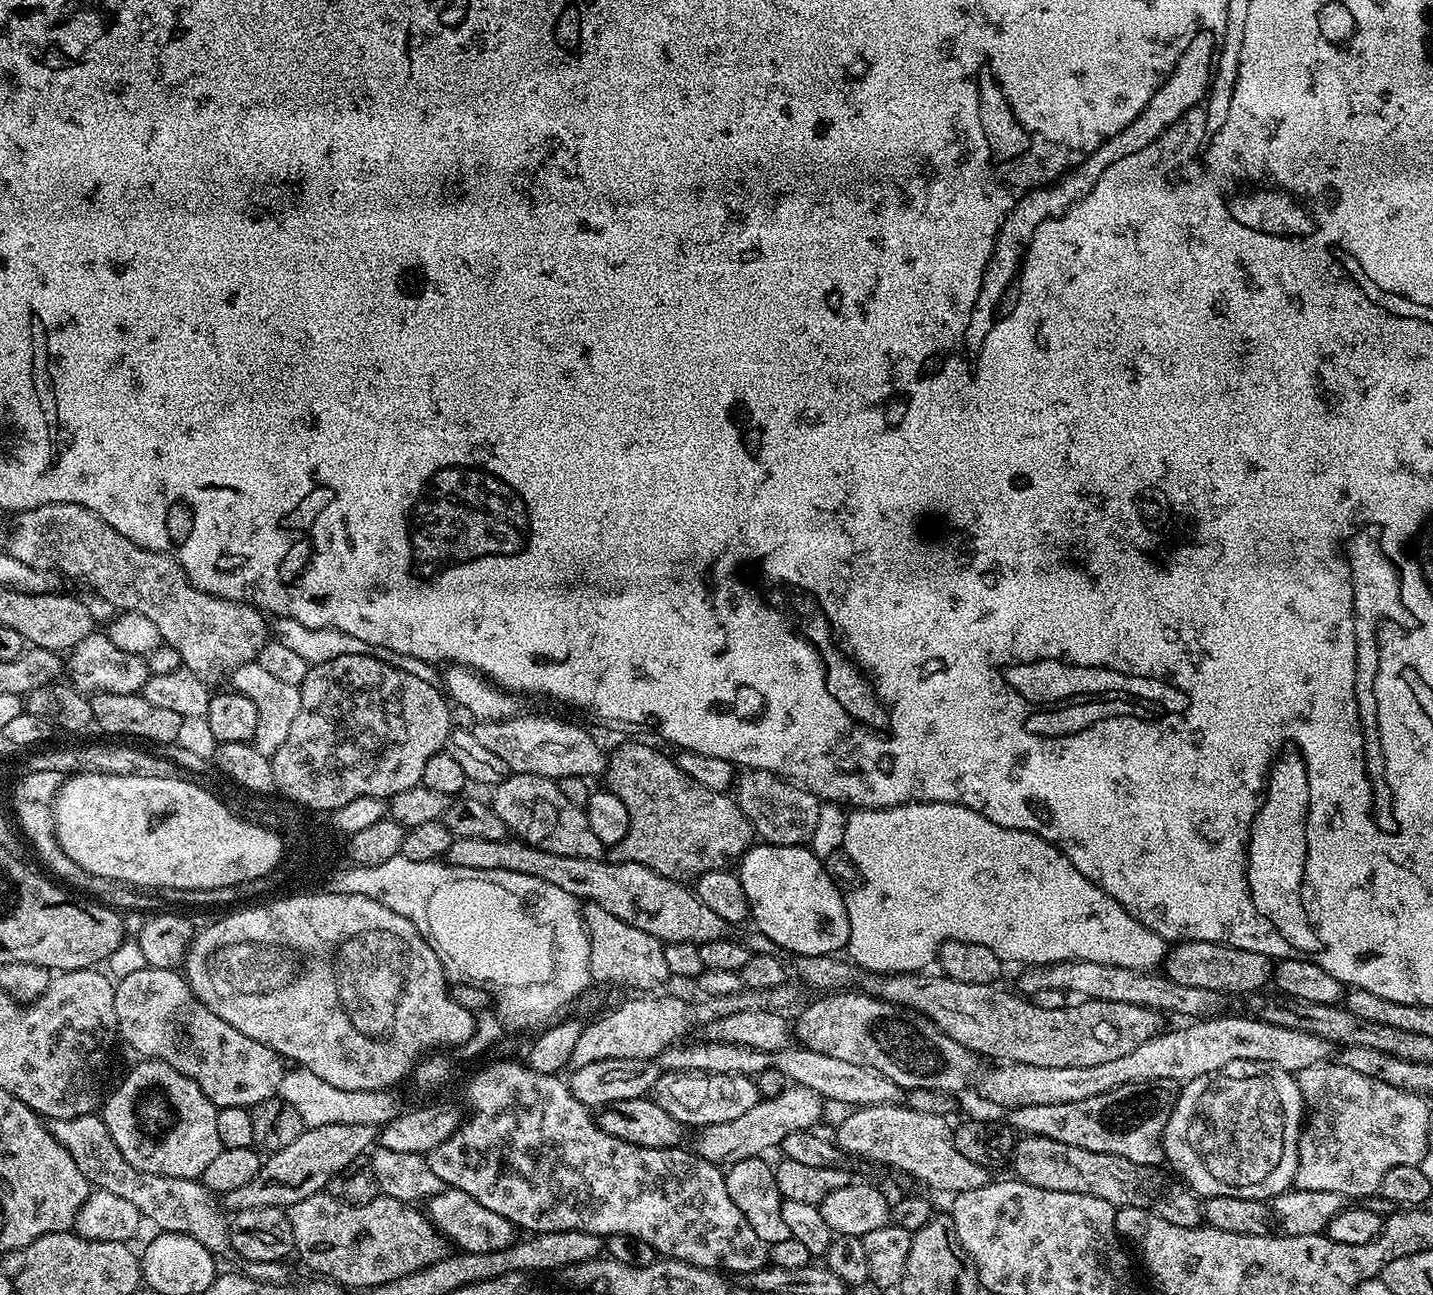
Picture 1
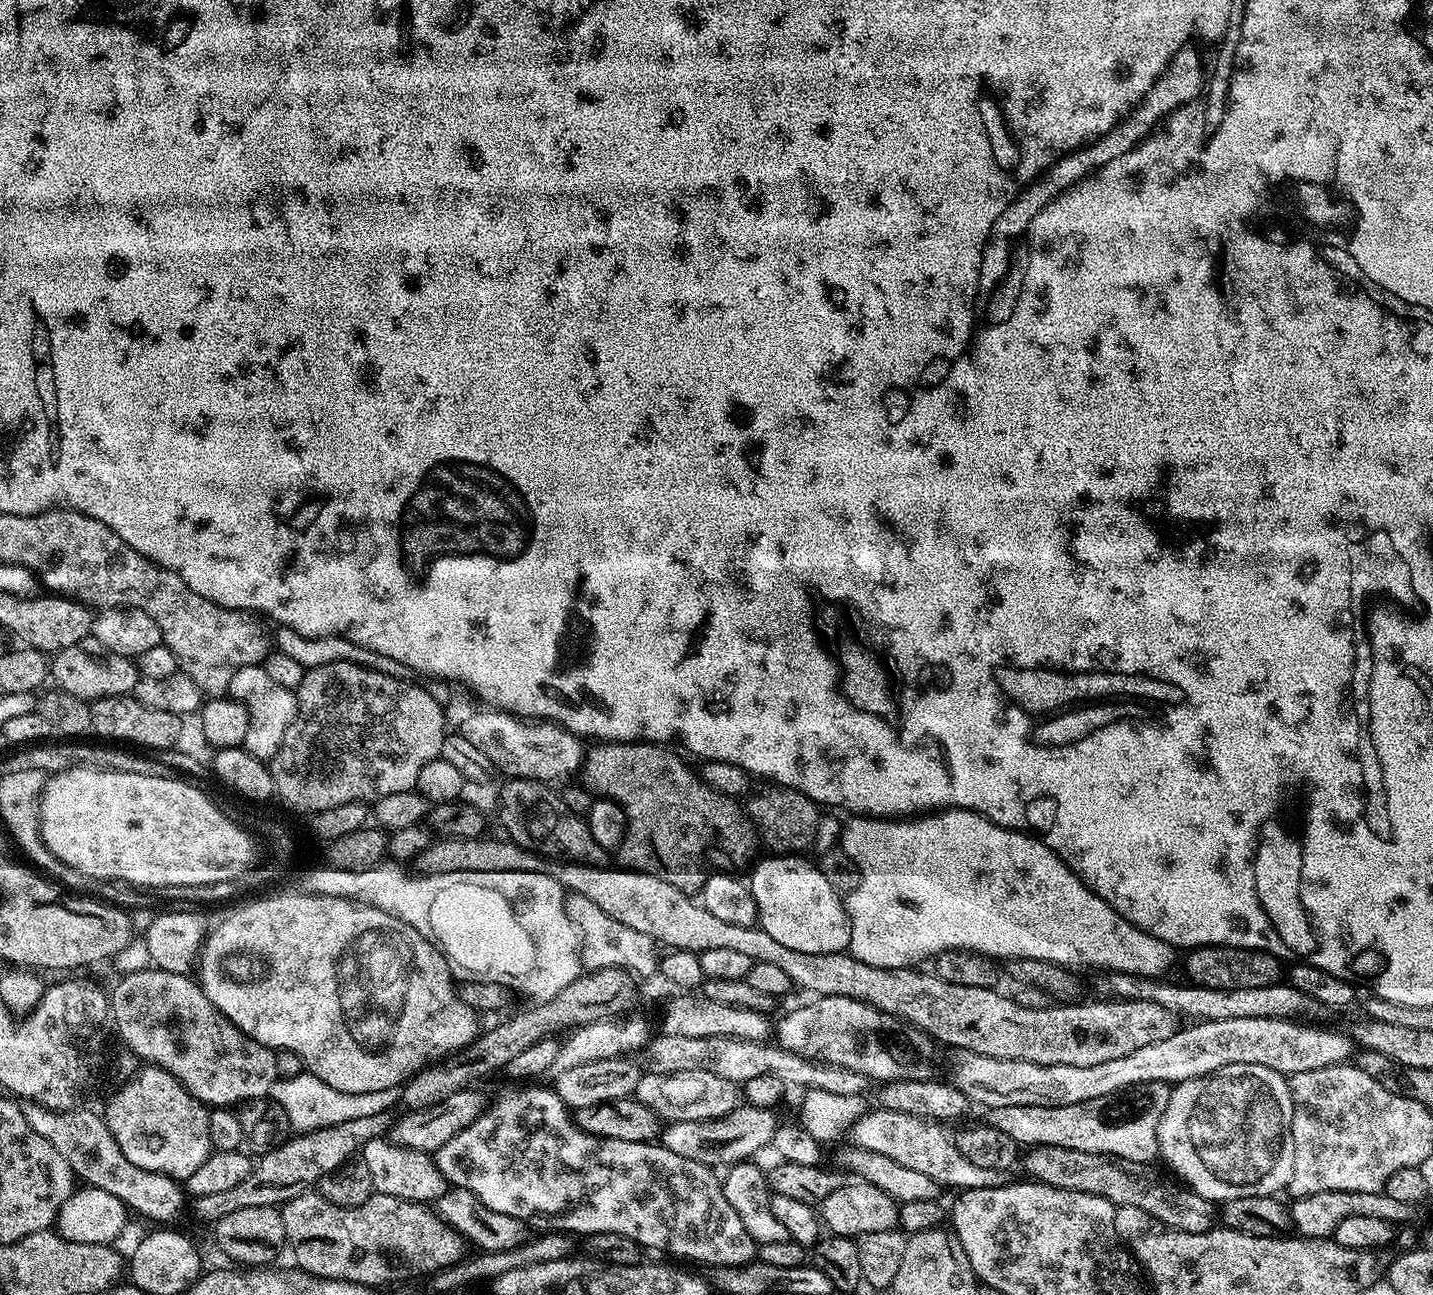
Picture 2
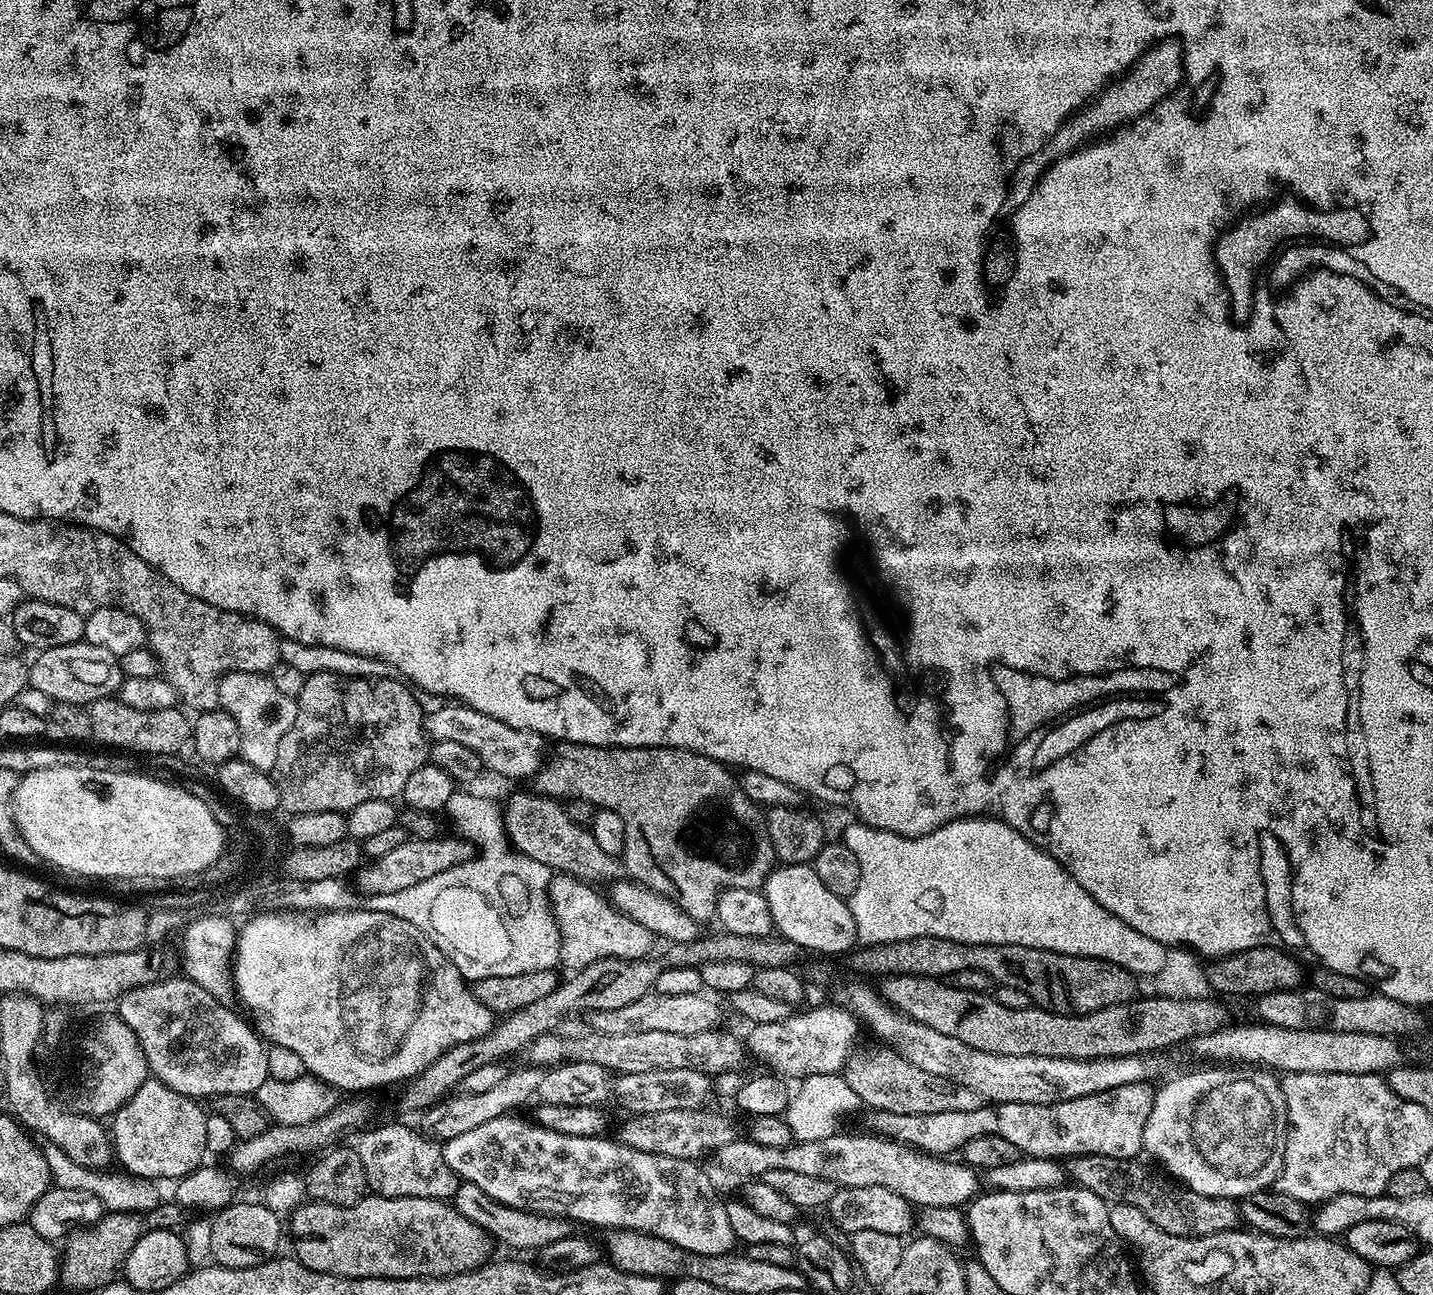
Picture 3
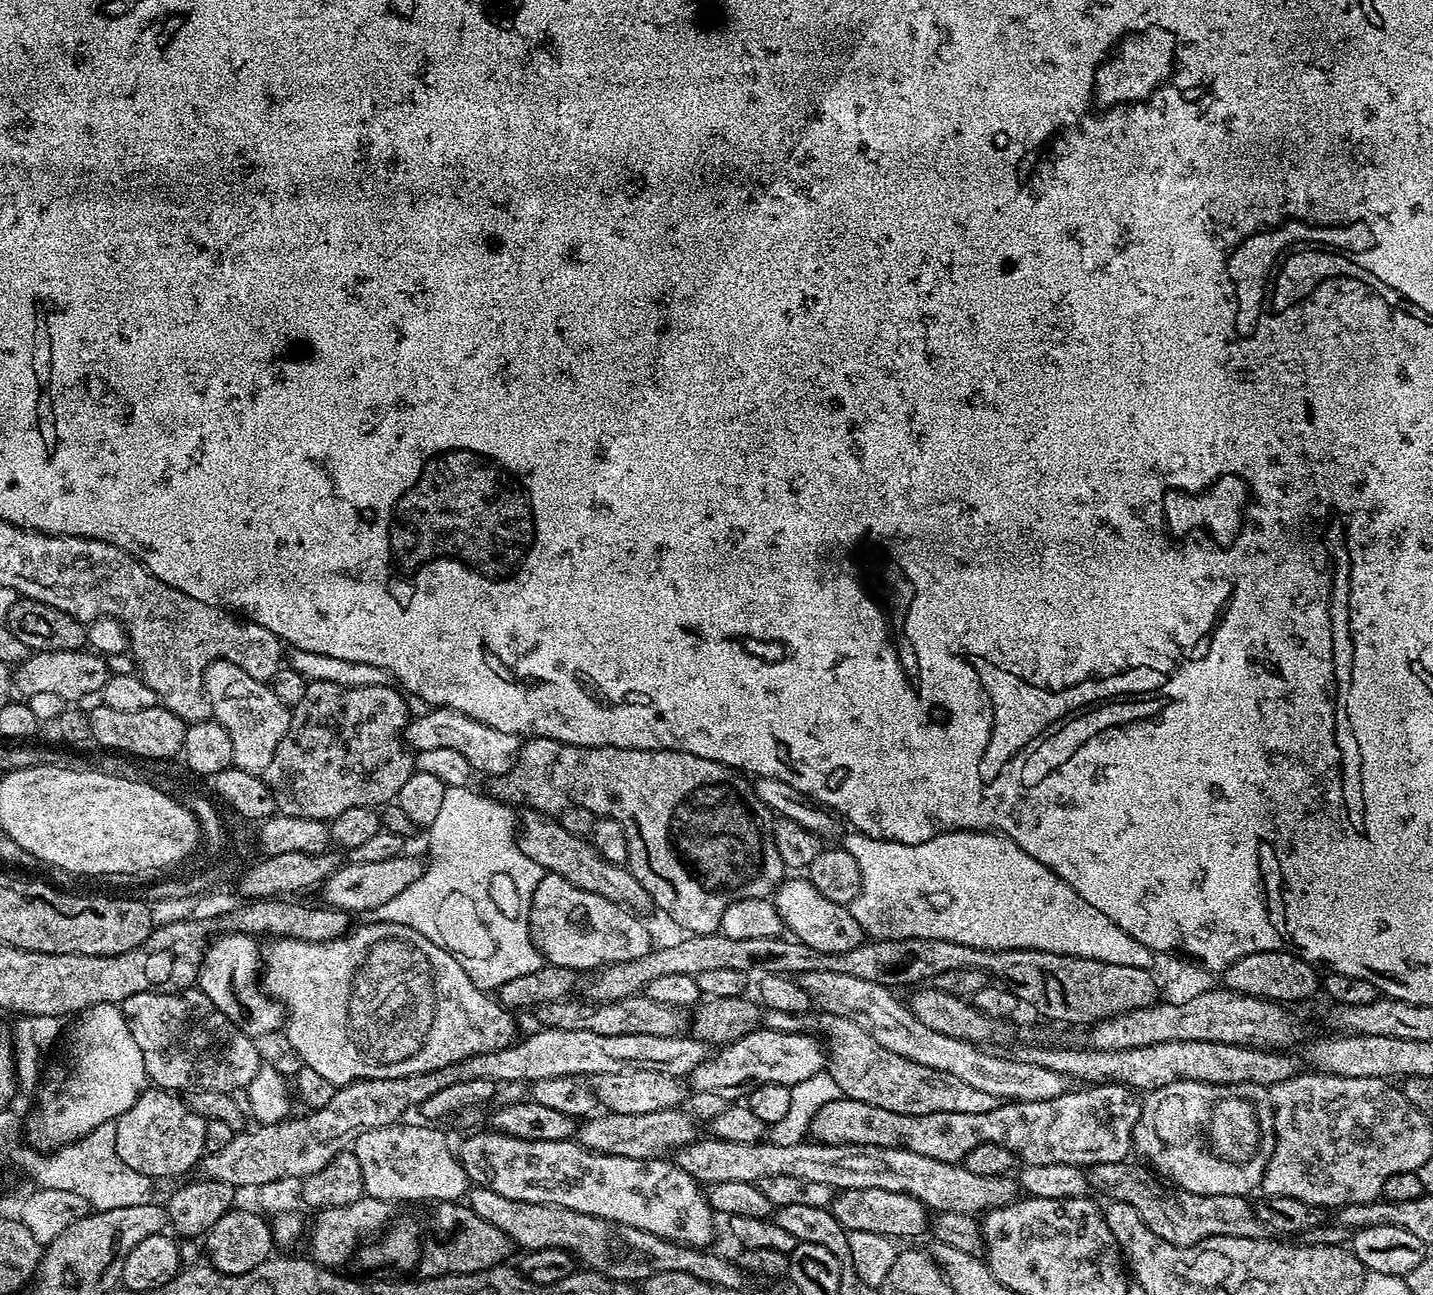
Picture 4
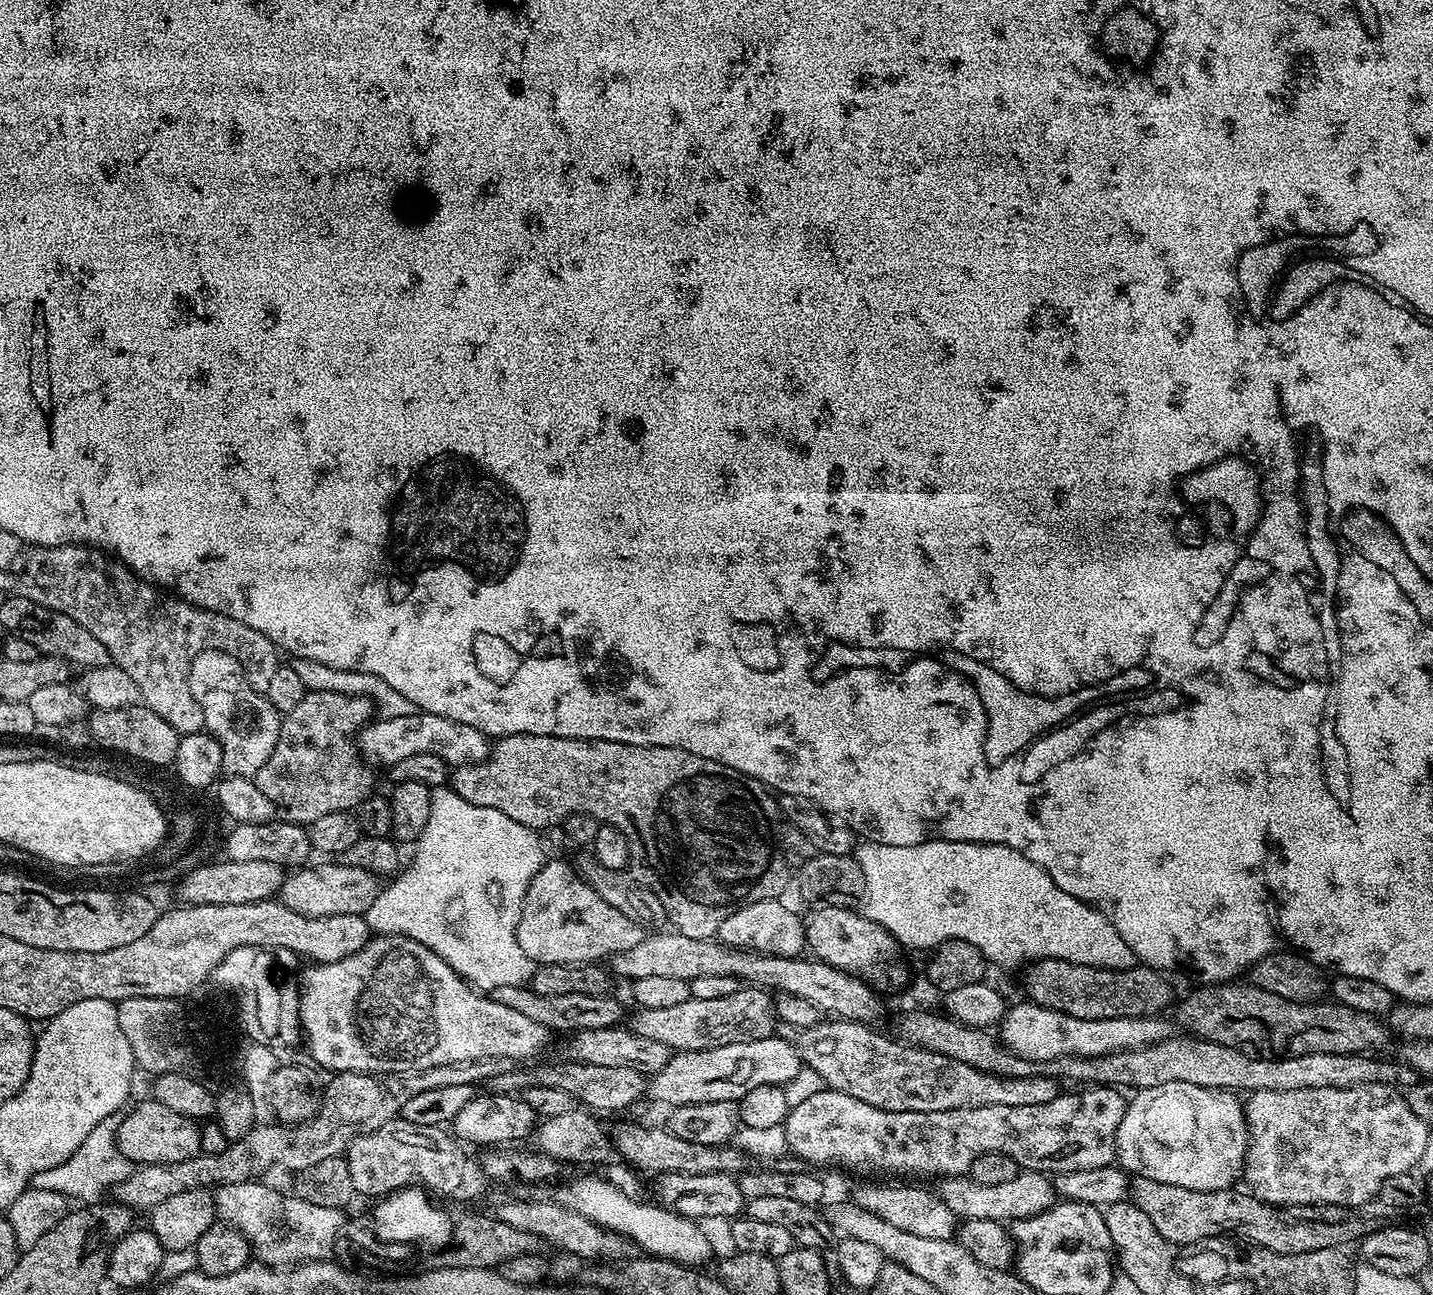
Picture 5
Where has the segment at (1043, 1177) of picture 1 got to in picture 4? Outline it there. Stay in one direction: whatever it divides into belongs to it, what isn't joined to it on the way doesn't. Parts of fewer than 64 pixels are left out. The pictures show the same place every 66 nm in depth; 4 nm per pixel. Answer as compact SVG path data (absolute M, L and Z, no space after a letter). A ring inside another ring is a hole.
M1123 1160L1092 1165L1091 1185L1100 1187L1108 1195L1109 1201L1126 1202L1131 1208L1138 1210L1142 1222L1146 1222L1146 1226L1154 1234L1158 1234L1158 1238L1170 1242L1176 1248L1189 1248L1206 1238L1219 1236L1259 1240L1265 1235L1264 1223L1257 1218L1255 1207L1248 1196L1194 1194L1171 1182L1165 1182L1151 1167L1140 1162L1132 1163Z

